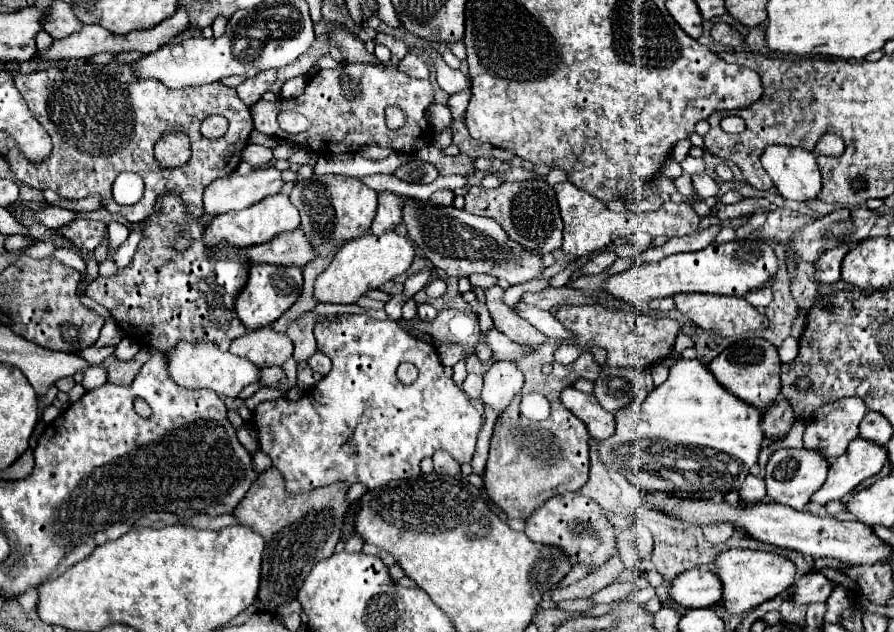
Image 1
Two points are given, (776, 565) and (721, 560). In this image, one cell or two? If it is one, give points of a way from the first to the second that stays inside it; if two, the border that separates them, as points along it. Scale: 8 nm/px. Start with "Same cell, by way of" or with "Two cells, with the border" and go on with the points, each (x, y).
Same cell, by way of (758, 579)

